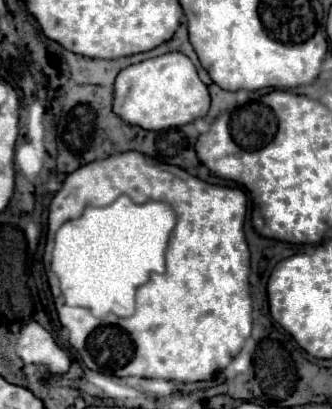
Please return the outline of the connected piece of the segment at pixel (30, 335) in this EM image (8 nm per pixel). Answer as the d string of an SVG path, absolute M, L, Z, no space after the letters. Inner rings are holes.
M39 323L22 325L20 358L26 364L47 366L51 372L63 374L69 368L69 355L56 344L52 335Z

